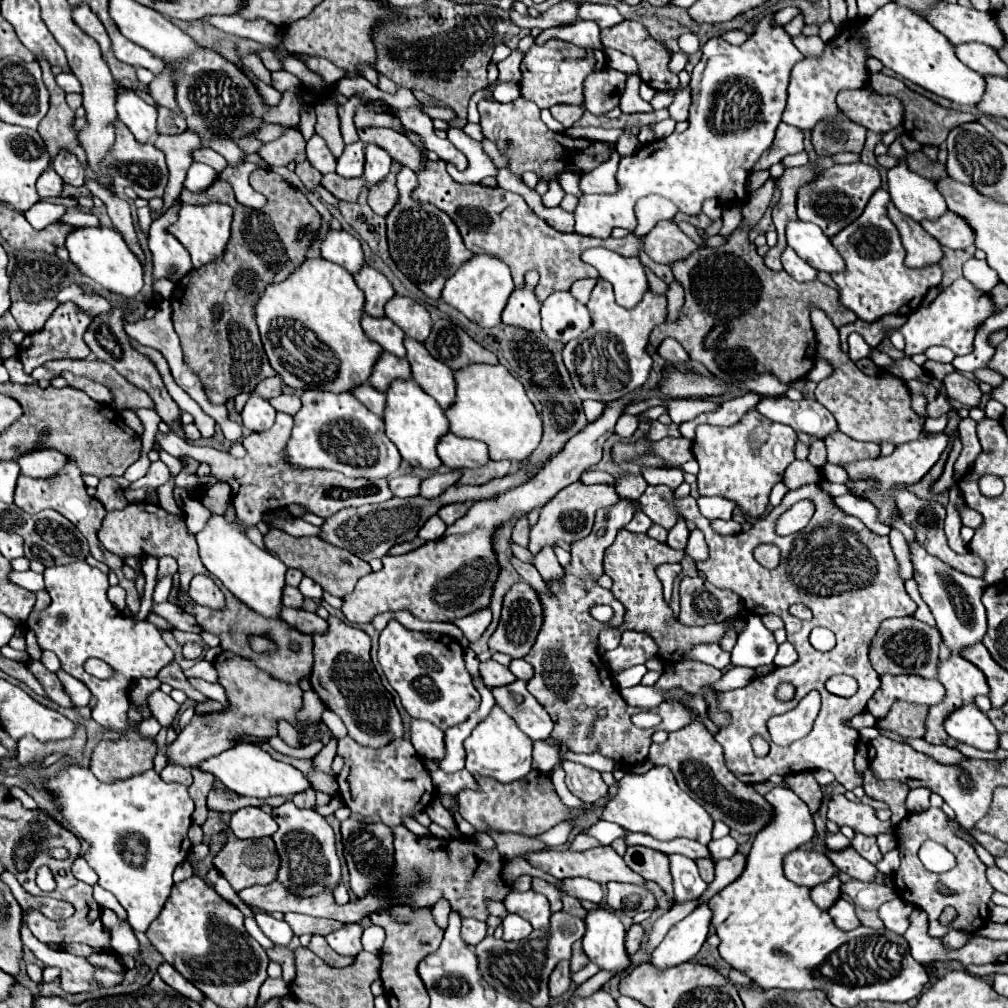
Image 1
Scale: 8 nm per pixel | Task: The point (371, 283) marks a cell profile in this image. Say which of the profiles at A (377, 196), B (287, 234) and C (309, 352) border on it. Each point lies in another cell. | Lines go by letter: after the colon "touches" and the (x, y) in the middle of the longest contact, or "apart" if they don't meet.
A: apart
B: apart
C: touches (363, 293)

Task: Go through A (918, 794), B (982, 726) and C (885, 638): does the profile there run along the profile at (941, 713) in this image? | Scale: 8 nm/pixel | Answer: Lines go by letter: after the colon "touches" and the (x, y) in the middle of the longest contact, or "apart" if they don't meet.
A: apart
B: touches (951, 713)
C: touches (937, 668)

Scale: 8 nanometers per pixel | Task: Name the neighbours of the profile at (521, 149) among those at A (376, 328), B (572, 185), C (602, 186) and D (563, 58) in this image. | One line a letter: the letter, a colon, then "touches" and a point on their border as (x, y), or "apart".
A: apart
B: touches (562, 173)
C: touches (599, 165)
D: touches (530, 101)

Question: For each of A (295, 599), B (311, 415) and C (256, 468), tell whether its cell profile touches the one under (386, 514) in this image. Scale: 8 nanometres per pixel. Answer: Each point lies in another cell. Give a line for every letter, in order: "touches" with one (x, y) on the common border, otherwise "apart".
A: apart
B: apart
C: touches (358, 506)

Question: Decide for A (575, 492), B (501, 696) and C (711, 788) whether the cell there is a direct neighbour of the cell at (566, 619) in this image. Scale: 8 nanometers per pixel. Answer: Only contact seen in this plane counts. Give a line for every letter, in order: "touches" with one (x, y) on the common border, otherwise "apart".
A: touches (593, 520)
B: touches (543, 708)
C: touches (685, 709)

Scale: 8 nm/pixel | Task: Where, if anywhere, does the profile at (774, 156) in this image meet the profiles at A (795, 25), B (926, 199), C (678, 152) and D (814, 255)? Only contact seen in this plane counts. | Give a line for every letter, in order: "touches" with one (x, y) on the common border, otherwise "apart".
A: apart
B: apart
C: touches (768, 148)
D: apart

